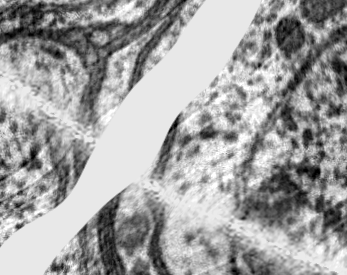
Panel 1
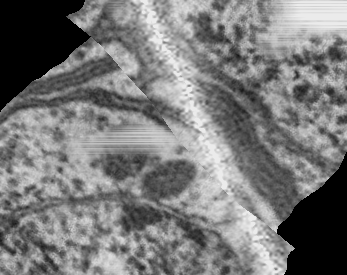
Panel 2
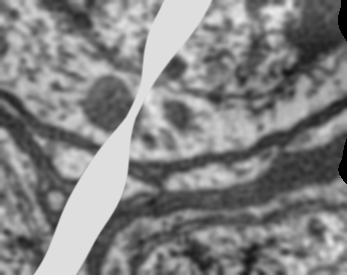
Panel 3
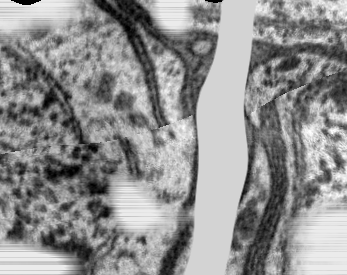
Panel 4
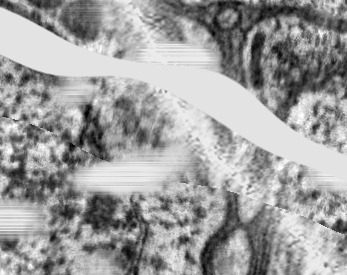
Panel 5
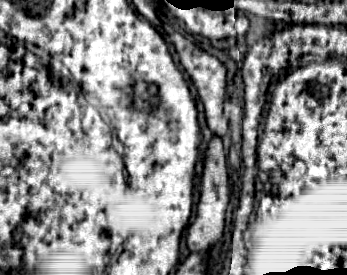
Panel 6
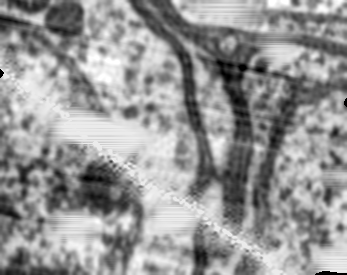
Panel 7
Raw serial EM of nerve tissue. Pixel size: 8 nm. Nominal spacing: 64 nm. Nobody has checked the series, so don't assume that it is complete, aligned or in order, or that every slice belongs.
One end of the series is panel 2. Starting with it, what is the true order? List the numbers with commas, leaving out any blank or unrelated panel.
2, 3, 6, 4, 1, 7, 5

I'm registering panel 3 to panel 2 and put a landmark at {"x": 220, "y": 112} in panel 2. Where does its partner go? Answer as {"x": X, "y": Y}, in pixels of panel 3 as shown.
{"x": 233, "y": 184}

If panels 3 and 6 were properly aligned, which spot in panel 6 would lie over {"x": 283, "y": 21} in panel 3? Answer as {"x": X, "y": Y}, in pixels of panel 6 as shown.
{"x": 49, "y": 248}

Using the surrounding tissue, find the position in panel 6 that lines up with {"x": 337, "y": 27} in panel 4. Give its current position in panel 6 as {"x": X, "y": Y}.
{"x": 339, "y": 5}

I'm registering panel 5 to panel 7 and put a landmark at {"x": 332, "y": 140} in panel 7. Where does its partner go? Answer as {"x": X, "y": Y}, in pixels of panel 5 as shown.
{"x": 325, "y": 124}

